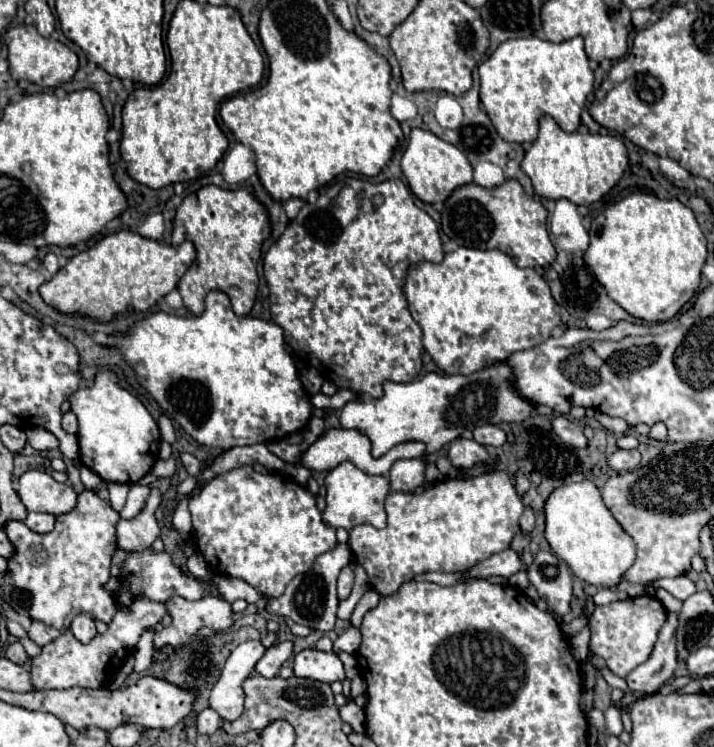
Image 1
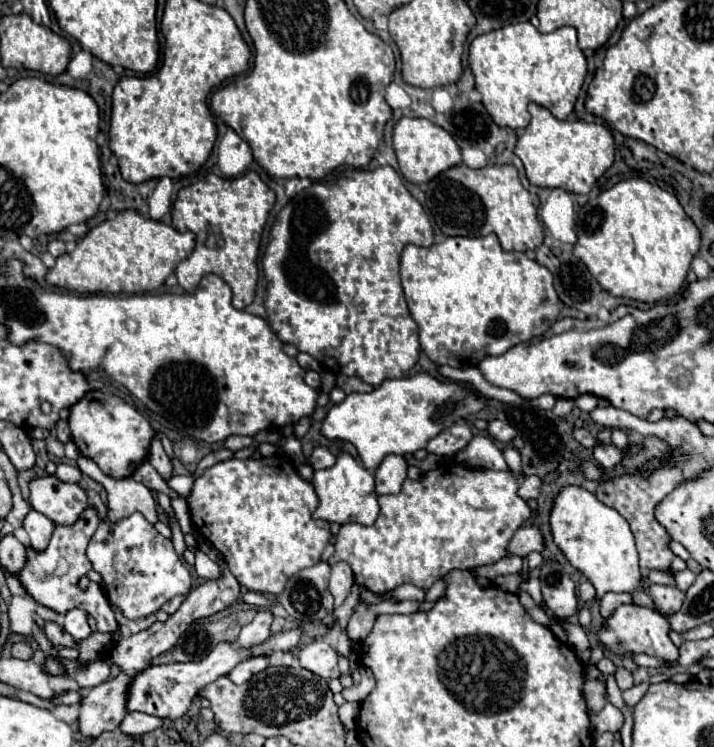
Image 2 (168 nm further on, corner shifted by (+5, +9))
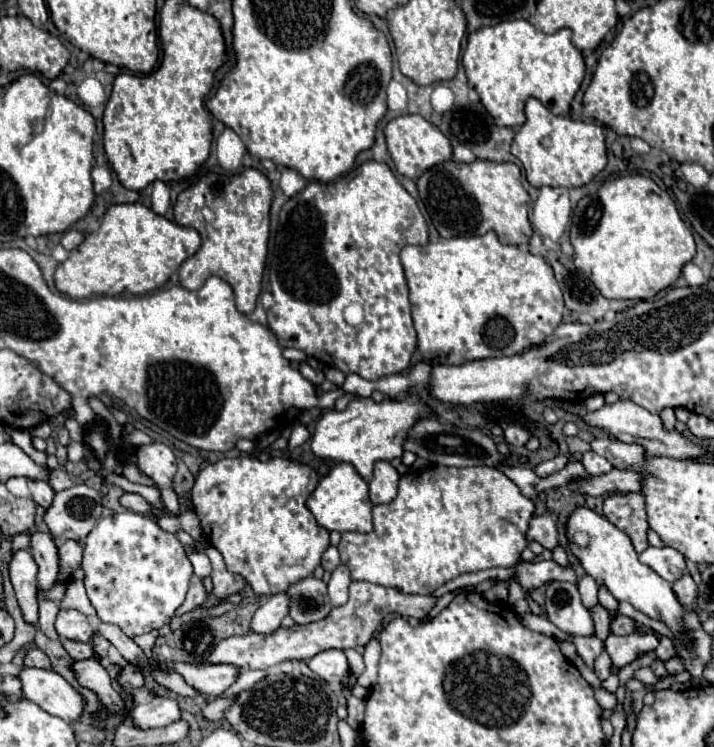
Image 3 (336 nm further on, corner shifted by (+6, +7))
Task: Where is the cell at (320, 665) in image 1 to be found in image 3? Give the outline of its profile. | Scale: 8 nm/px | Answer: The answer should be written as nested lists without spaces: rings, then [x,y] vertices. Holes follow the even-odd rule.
[[[322,651],[322,655],[308,661],[308,667],[330,685],[338,685],[350,675],[350,665],[344,651]]]

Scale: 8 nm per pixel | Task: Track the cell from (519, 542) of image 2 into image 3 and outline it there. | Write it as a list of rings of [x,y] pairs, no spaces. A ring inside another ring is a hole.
[[[546,511],[544,515],[532,517],[528,539],[536,539],[542,547],[554,549],[558,545],[558,513]]]

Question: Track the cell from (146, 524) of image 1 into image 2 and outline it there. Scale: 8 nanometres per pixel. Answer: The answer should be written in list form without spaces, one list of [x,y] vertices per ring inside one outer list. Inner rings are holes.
[[[79,457],[77,465],[85,475],[89,475],[91,479],[95,479],[97,483],[101,483],[105,487],[105,491],[107,491],[107,521],[117,523],[129,515],[133,515],[135,511],[139,511],[145,515],[145,519],[149,523],[157,523],[157,501],[155,501],[151,489],[136,482],[132,477],[120,479],[107,477],[95,465],[95,461],[91,461],[87,457]]]

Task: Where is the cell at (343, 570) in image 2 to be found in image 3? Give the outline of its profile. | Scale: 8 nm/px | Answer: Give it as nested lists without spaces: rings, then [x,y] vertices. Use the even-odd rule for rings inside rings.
[[[338,565],[332,571],[332,577],[328,581],[328,599],[334,607],[344,605],[348,601],[348,587],[350,587],[350,571],[346,565]]]

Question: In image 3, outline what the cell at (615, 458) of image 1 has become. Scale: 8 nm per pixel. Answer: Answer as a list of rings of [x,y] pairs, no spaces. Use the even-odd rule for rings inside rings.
[[[594,451],[584,453],[584,457],[582,457],[582,465],[584,465],[584,469],[586,469],[588,475],[604,475],[604,473],[612,471],[612,465],[610,465],[604,457],[596,455]]]

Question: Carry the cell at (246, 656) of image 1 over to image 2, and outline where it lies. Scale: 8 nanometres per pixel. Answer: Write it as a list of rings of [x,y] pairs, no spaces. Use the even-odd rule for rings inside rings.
[[[259,611],[255,615],[255,619],[241,629],[241,633],[237,637],[237,645],[249,649],[249,647],[255,647],[255,645],[267,641],[271,637],[271,633],[269,633],[271,621],[273,621],[273,615],[269,611]]]

